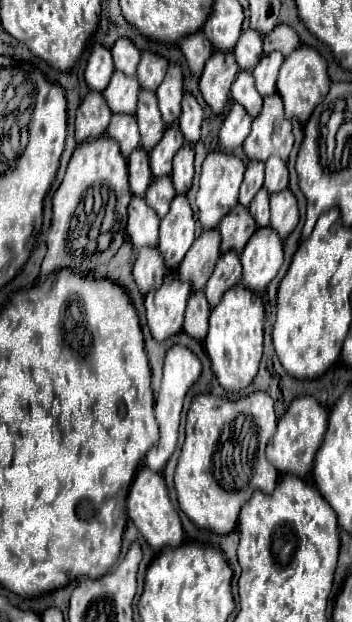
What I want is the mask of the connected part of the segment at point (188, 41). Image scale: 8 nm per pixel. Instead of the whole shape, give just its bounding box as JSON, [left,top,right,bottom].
[180,30,212,76]

